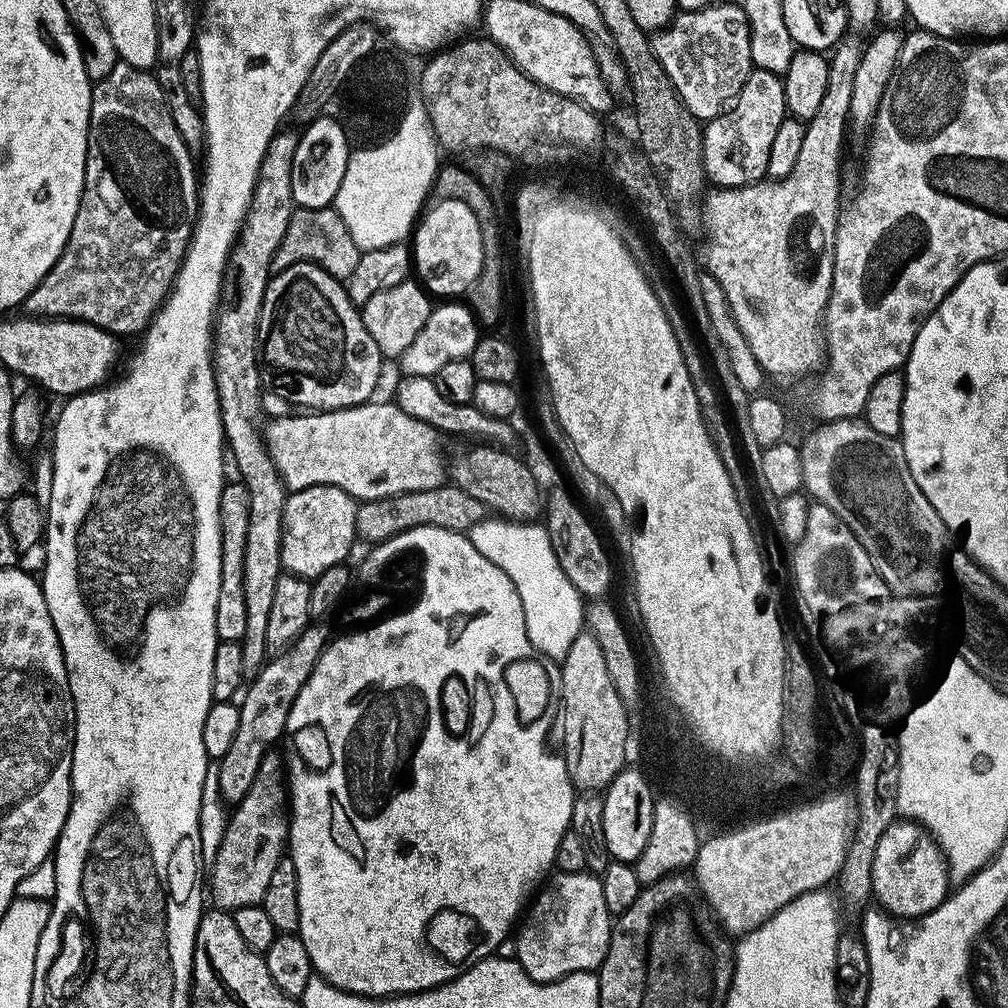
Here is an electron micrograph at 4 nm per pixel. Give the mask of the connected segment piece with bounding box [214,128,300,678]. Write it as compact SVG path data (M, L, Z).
M281 129L271 140L258 170L258 182L254 186L252 201L240 227L240 236L232 248L231 271L236 271L236 293L232 301L219 309L214 325L214 367L216 392L220 396L220 419L224 422L224 439L230 460L240 471L239 479L249 488L249 530L246 532L244 564L244 601L246 602L246 634L240 641L242 666L245 677L259 676L260 669L269 655L266 646L266 625L270 623L270 609L274 602L274 586L282 575L280 551L284 529L284 507L290 492L275 468L268 445L264 442L262 419L260 420L260 366L258 353L260 339L258 326L262 314L262 302L266 298L268 281L273 275L274 250L286 238L286 226L294 211L292 171L294 154L297 152L300 132Z

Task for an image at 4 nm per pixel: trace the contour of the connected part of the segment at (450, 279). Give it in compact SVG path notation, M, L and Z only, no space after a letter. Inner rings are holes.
M441 200L431 206L433 208L429 207L423 213L414 228L414 268L417 273L420 271L419 279L433 297L456 298L459 292L460 295L467 293L472 283L480 279L480 271L484 269L486 259L486 241L473 210L465 202Z

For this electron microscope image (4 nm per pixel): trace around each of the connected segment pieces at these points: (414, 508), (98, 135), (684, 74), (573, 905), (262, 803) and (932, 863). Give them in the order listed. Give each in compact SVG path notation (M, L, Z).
M443 486L365 503L356 511L356 530L361 537L369 536L372 542L386 542L392 536L418 526L438 526L442 530L467 533L469 528L485 519L486 509L482 502L478 502L478 498L470 498L470 494L461 488Z
M117 62L114 70L106 74L106 78L95 81L90 106L90 122L88 123L88 153L84 167L84 189L80 195L78 214L74 214L74 226L70 230L70 238L62 250L62 254L54 262L54 266L38 282L38 286L25 298L22 308L32 318L59 318L62 320L84 320L88 324L98 326L117 337L132 336L143 333L152 323L152 319L167 300L169 292L176 283L176 275L184 265L184 255L188 253L188 243L192 241L192 231L196 229L196 217L200 207L198 191L198 168L192 165L194 154L186 146L182 134L178 134L178 126L174 126L174 118L168 109L164 91L160 89L155 75L143 68L135 68L123 62Z
M717 2L714 6L699 8L693 12L677 11L672 21L651 37L651 42L652 53L658 58L662 70L666 70L672 89L679 94L686 110L690 110L690 114L701 122L719 116L735 101L736 95L742 90L746 78L754 67L750 54L750 26L739 3Z
M587 870L557 871L555 875L535 893L523 917L524 925L522 920L520 933L518 928L514 936L518 946L516 961L524 973L539 984L553 984L575 972L599 969L612 937L614 916L606 906L599 875Z
M269 754L262 758L262 766L256 775L254 786L246 790L246 794L235 805L236 812L227 817L224 825L224 836L216 848L216 860L210 865L212 872L212 892L210 888L210 900L212 900L217 909L223 910L229 914L237 912L242 906L254 906L264 903L266 894L266 885L274 875L274 869L278 862L285 859L286 845L288 842L288 826L290 823L290 792L286 787L286 780L282 772L282 760L276 757L276 754Z
M895 820L886 828L874 852L871 886L873 899L897 919L916 919L932 913L950 895L948 862L940 845L915 821Z

